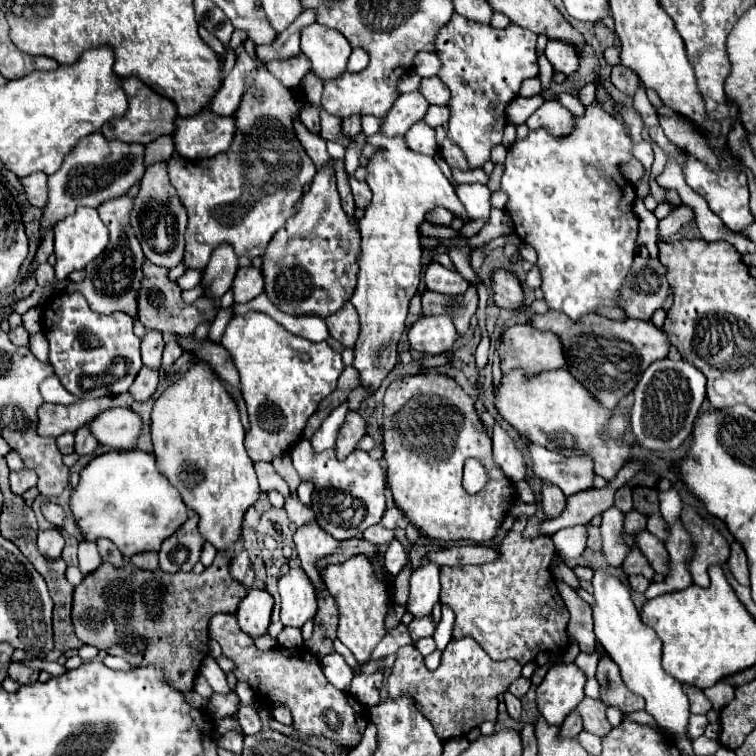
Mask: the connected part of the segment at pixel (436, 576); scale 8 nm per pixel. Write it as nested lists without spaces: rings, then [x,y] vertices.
[[[426,562],[412,574],[408,612],[412,612],[414,616],[430,614],[432,606],[438,602],[438,592],[440,592],[440,566],[434,562]]]

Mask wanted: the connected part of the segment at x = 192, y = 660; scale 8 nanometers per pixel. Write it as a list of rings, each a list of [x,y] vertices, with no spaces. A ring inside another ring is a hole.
[[[218,552],[214,564],[208,566],[202,574],[194,572],[162,572],[158,570],[140,570],[134,564],[126,562],[124,566],[114,566],[110,562],[102,562],[92,574],[84,578],[80,586],[74,590],[74,606],[72,606],[72,622],[76,628],[76,636],[98,650],[104,650],[112,656],[120,656],[128,660],[132,666],[148,666],[154,664],[160,668],[176,690],[192,692],[192,682],[198,674],[198,666],[208,656],[208,622],[214,614],[236,614],[240,600],[248,594],[248,588],[230,576],[230,554]]]

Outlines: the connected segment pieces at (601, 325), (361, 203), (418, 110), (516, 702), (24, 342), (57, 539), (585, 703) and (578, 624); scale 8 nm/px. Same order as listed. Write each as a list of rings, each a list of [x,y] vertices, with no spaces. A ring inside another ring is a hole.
[[[548,310],[542,316],[534,316],[530,324],[538,330],[552,330],[560,336],[570,374],[582,382],[606,408],[616,408],[618,402],[634,390],[640,380],[640,372],[644,372],[652,362],[666,358],[672,346],[670,336],[666,336],[664,330],[656,328],[652,322],[632,318],[618,322],[598,314],[588,314],[574,322],[562,312]]]
[[[350,178],[350,188],[352,188],[352,194],[354,194],[356,208],[366,208],[370,204],[370,198],[372,198],[372,192],[370,192],[368,184]]]
[[[408,92],[408,94],[398,96],[392,110],[384,118],[382,132],[386,132],[388,136],[406,134],[414,122],[418,122],[426,116],[428,106],[430,104],[426,104],[426,100],[420,92]]]
[[[504,692],[504,702],[506,702],[506,708],[508,708],[508,714],[514,718],[514,720],[520,720],[520,712],[522,712],[522,706],[520,706],[520,698],[516,698],[512,692]]]
[[[20,324],[20,326],[16,326],[16,328],[12,328],[10,332],[8,332],[8,336],[10,336],[10,340],[14,340],[14,344],[18,344],[18,346],[28,346],[28,332],[26,332],[26,328]]]
[[[58,528],[38,532],[38,550],[48,558],[58,558],[64,548],[64,536]]]
[[[584,698],[578,704],[578,712],[582,714],[584,720],[584,730],[592,732],[600,738],[604,738],[606,734],[610,734],[612,724],[606,718],[606,704],[602,704],[600,700],[592,700],[592,698]]]
[[[556,580],[560,596],[570,612],[570,622],[568,622],[568,632],[578,640],[580,650],[586,654],[596,652],[596,636],[594,636],[594,622],[592,622],[592,606],[586,604],[574,588],[564,584],[562,580]]]

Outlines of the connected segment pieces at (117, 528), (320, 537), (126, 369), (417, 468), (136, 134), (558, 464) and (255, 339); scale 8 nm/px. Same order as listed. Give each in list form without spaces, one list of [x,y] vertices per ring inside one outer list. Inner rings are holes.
[[[120,450],[96,456],[80,472],[70,508],[86,540],[108,538],[118,546],[124,558],[144,550],[158,550],[188,518],[188,508],[178,490],[158,472],[154,454],[142,450]]]
[[[310,522],[296,530],[294,544],[296,544],[302,568],[306,570],[308,578],[317,589],[317,594],[322,594],[325,585],[316,570],[316,562],[322,556],[332,554],[338,548],[338,540],[334,540],[332,536],[322,532],[322,528],[316,522]]]
[[[60,292],[52,298],[52,306],[58,306],[58,310],[54,318],[46,320],[46,336],[50,342],[50,364],[62,386],[78,398],[102,398],[128,392],[134,376],[142,368],[140,338],[132,332],[132,318],[122,312],[92,312],[80,292]]]
[[[428,370],[420,376],[406,376],[394,380],[384,396],[384,460],[386,460],[386,478],[394,504],[410,518],[412,524],[420,528],[422,534],[440,540],[474,540],[484,542],[496,536],[504,516],[508,514],[516,488],[512,482],[502,476],[492,460],[492,440],[486,434],[474,400],[454,382],[454,378],[440,374],[438,370]],[[468,458],[480,460],[490,472],[490,488],[486,492],[468,494],[462,488],[462,466]]]
[[[124,78],[122,86],[124,86],[124,92],[128,96],[128,112],[122,118],[110,120],[110,124],[106,124],[106,128],[102,128],[104,136],[108,136],[110,140],[118,138],[122,142],[150,144],[152,140],[160,138],[162,134],[174,132],[174,120],[178,118],[178,110],[170,98],[160,96],[158,92],[154,92],[150,86],[146,86],[138,78]]]
[[[530,444],[528,458],[532,462],[532,470],[538,478],[548,480],[562,488],[566,496],[592,488],[592,460],[588,456],[560,456],[544,446]]]
[[[250,310],[246,314],[238,314],[230,320],[222,342],[220,342],[232,356],[242,382],[242,396],[248,406],[250,416],[250,432],[246,432],[246,450],[254,462],[266,460],[270,462],[274,456],[286,454],[290,446],[294,446],[302,438],[302,430],[308,418],[316,412],[318,404],[336,388],[336,380],[344,370],[344,362],[340,352],[336,352],[326,342],[310,342],[306,338],[298,338],[290,334],[284,326],[272,320],[264,312]]]

